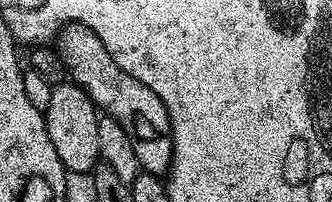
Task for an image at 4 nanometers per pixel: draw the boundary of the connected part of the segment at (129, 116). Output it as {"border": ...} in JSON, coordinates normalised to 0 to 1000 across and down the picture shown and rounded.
{"border":[[[208,124],[178,168],[178,267],[214,401],[250,441],[313,574],[346,589],[395,688],[428,842],[476,866],[506,861],[521,812],[521,634],[503,530],[467,450],[398,386],[346,312],[310,198],[250,124]]]}

